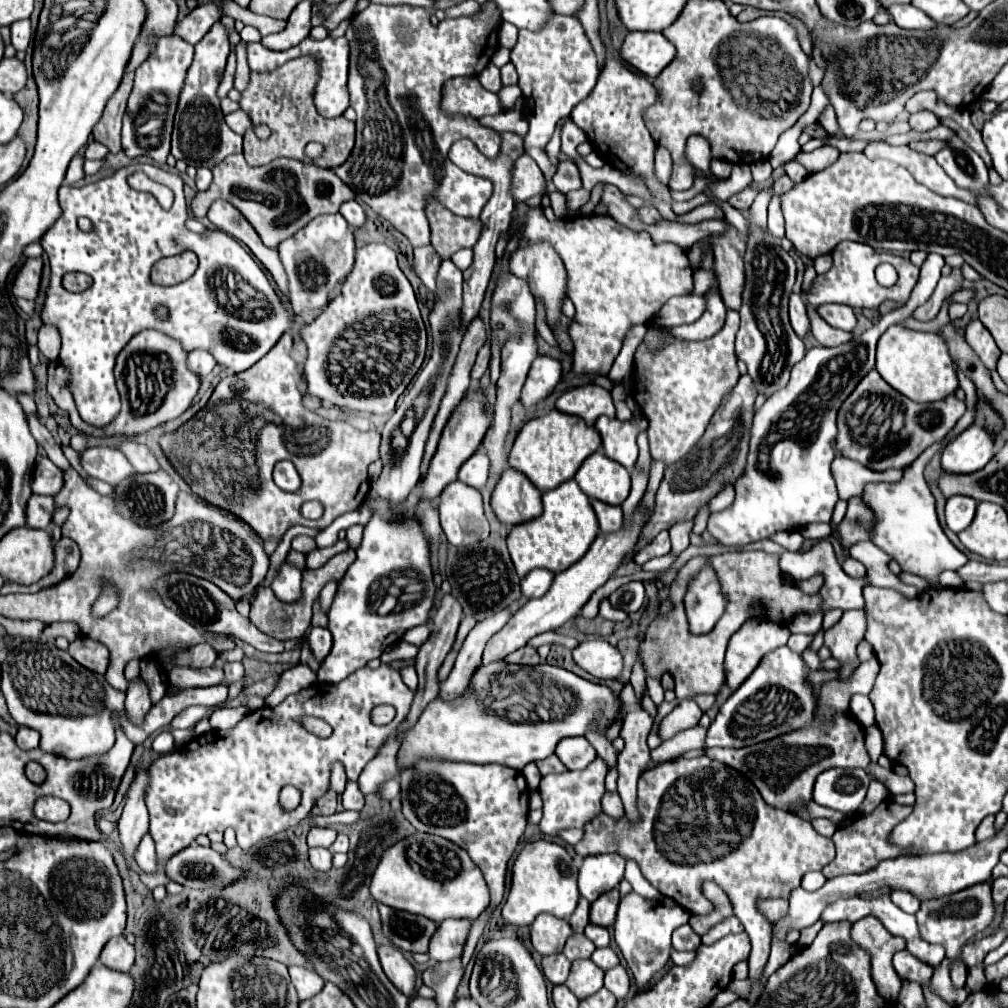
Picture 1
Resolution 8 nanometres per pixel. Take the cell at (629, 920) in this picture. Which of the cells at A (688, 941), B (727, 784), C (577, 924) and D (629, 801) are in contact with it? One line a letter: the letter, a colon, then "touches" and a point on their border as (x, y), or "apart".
A: touches (673, 932)
B: touches (682, 908)
C: apart
D: apart

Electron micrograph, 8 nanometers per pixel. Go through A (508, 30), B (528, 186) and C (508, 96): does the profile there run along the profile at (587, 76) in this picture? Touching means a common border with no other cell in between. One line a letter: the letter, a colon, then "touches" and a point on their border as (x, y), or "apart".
A: touches (516, 39)
B: touches (538, 167)
C: touches (521, 90)

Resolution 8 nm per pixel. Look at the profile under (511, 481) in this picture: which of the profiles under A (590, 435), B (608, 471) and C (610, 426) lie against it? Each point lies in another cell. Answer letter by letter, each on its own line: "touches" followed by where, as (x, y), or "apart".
A: touches (527, 477)
B: apart
C: apart

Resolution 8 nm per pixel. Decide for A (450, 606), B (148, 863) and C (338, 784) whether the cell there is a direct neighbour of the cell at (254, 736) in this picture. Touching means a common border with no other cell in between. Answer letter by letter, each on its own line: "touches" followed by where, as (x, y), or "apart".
A: touches (409, 711)
B: touches (155, 850)
C: touches (343, 767)

